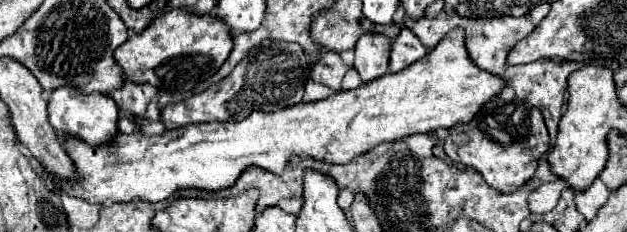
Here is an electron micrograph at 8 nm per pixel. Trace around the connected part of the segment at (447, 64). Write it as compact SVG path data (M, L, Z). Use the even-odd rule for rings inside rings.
M463 28L449 30L439 44L423 58L403 68L395 74L385 74L373 82L361 84L355 90L341 90L325 100L283 108L279 112L251 112L243 122L235 124L191 124L177 130L167 130L161 136L147 136L143 132L135 132L131 136L119 134L111 144L103 144L93 148L67 136L67 152L77 166L79 178L73 182L57 182L69 196L79 196L87 202L129 202L133 198L159 202L171 196L179 188L203 188L203 190L221 190L231 186L239 174L247 166L259 166L281 174L289 156L313 156L317 160L325 160L331 164L347 164L357 156L367 154L381 142L395 142L409 134L417 132L435 132L439 128L453 128L455 124L471 122L473 116L487 104L493 96L497 96L507 86L505 78L495 76L491 72L483 72L473 64L465 48L465 32Z

